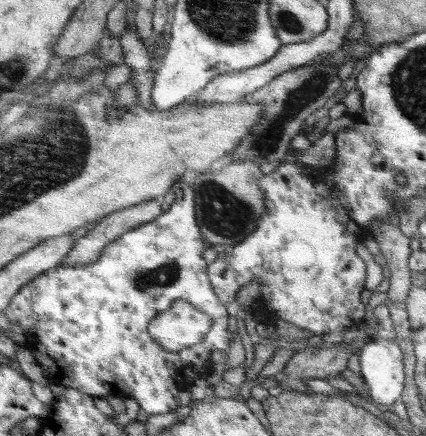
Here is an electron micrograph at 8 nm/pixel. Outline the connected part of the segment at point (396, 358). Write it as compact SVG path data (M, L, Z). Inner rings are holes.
M376 339L364 345L359 356L361 376L370 388L369 400L392 405L404 388L402 352L395 340Z

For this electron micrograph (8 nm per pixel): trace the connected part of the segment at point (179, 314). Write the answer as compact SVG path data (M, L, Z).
M177 301L148 325L149 334L155 340L154 348L178 352L200 342L210 330L211 323L210 315L196 312L190 303L181 306Z

